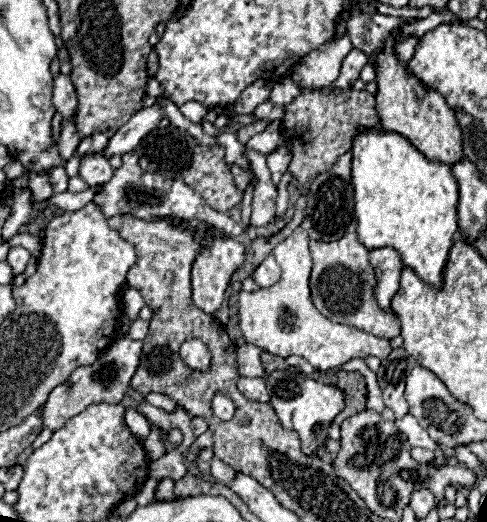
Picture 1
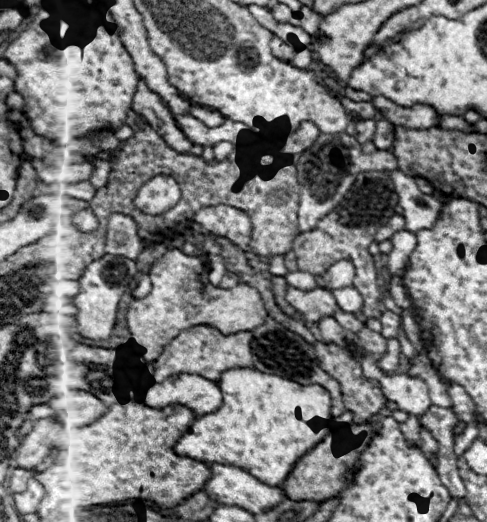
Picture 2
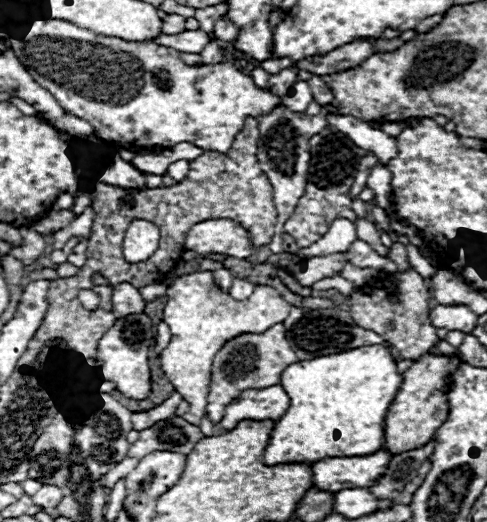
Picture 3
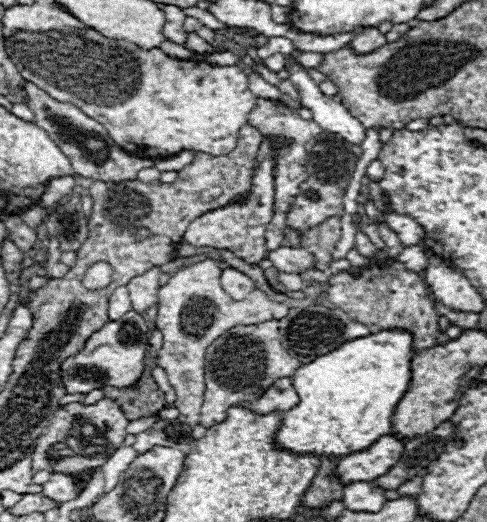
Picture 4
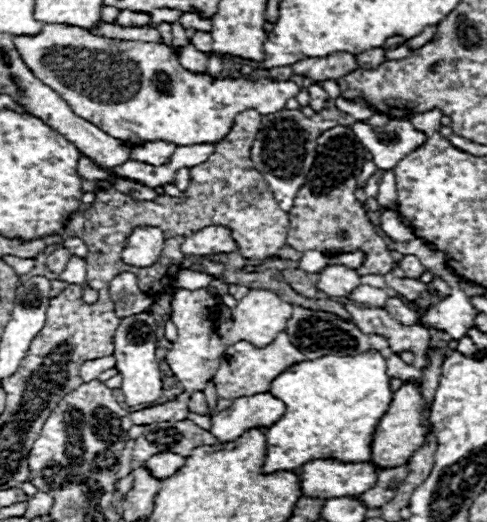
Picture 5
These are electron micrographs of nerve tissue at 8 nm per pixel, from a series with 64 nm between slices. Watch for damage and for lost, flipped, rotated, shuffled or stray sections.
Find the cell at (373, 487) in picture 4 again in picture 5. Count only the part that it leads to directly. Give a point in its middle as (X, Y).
(344, 512)

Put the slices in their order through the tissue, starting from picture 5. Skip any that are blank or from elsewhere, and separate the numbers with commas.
5, 2, 3, 1, 4

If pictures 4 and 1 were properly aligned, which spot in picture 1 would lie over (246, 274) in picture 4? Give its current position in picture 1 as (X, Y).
(257, 262)

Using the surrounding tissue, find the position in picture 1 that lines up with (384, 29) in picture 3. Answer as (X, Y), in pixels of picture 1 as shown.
(53, 68)

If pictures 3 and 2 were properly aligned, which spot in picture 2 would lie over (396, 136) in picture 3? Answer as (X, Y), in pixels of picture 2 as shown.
(434, 207)

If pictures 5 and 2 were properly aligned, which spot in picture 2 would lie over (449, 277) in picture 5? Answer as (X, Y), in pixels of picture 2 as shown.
(422, 357)

